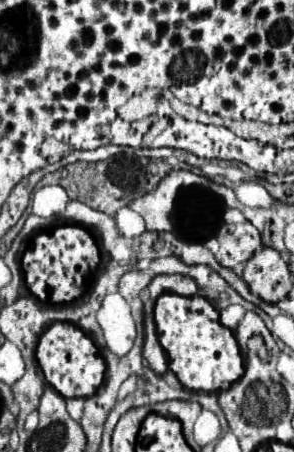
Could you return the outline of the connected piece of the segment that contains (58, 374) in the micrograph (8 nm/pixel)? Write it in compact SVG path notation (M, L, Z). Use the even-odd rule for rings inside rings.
M53 323L39 339L37 361L47 383L63 397L91 397L103 383L105 361L99 357L93 341L71 323Z

